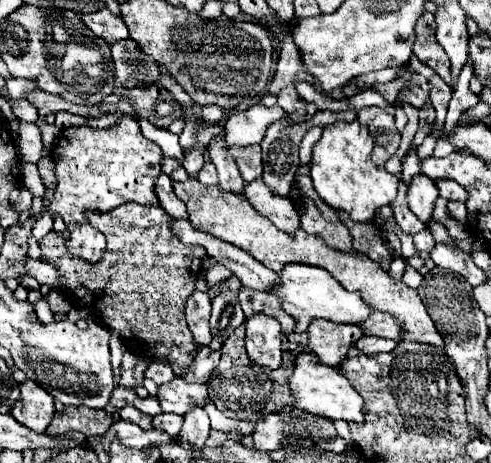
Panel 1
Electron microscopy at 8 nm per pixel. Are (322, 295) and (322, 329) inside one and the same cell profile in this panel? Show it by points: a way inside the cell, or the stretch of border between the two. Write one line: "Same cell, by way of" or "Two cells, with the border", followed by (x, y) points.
Two cells, with the border (306, 332), (307, 328), (309, 327), (309, 324), (316, 319), (330, 320), (331, 322), (339, 324), (358, 325)

